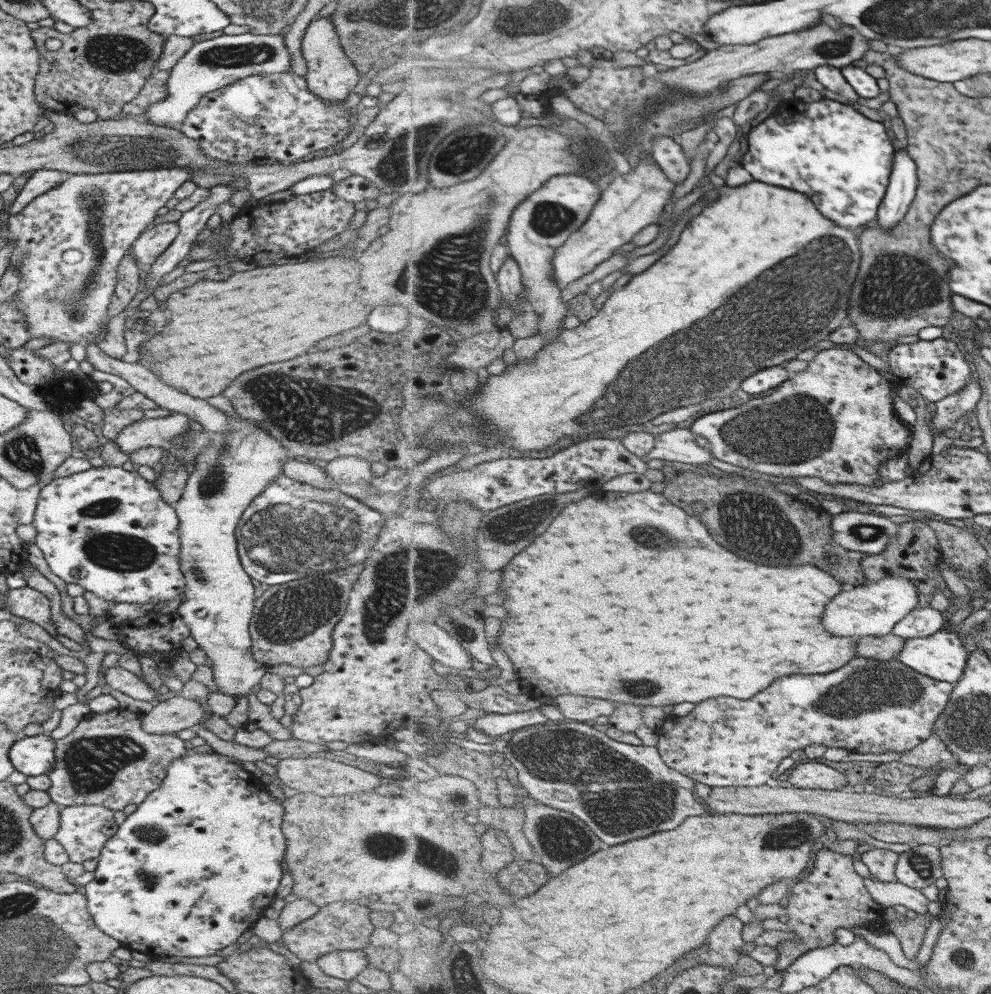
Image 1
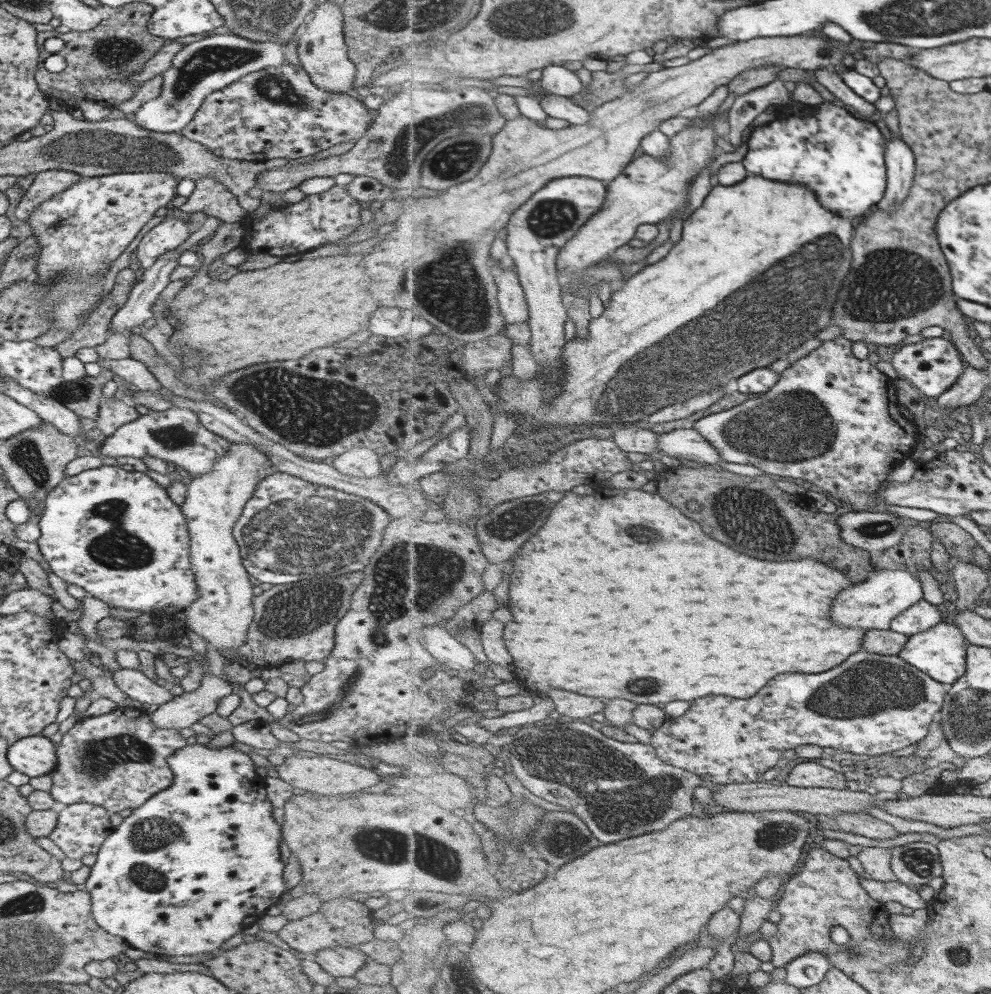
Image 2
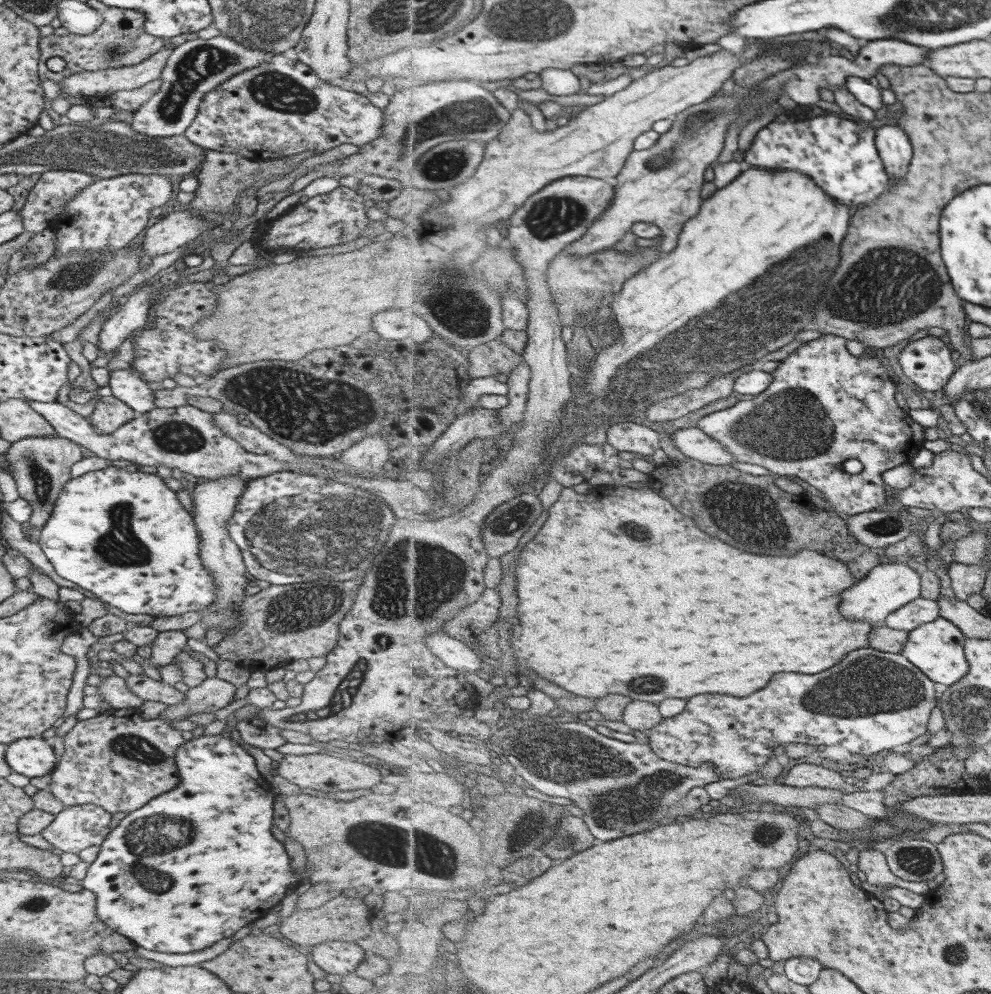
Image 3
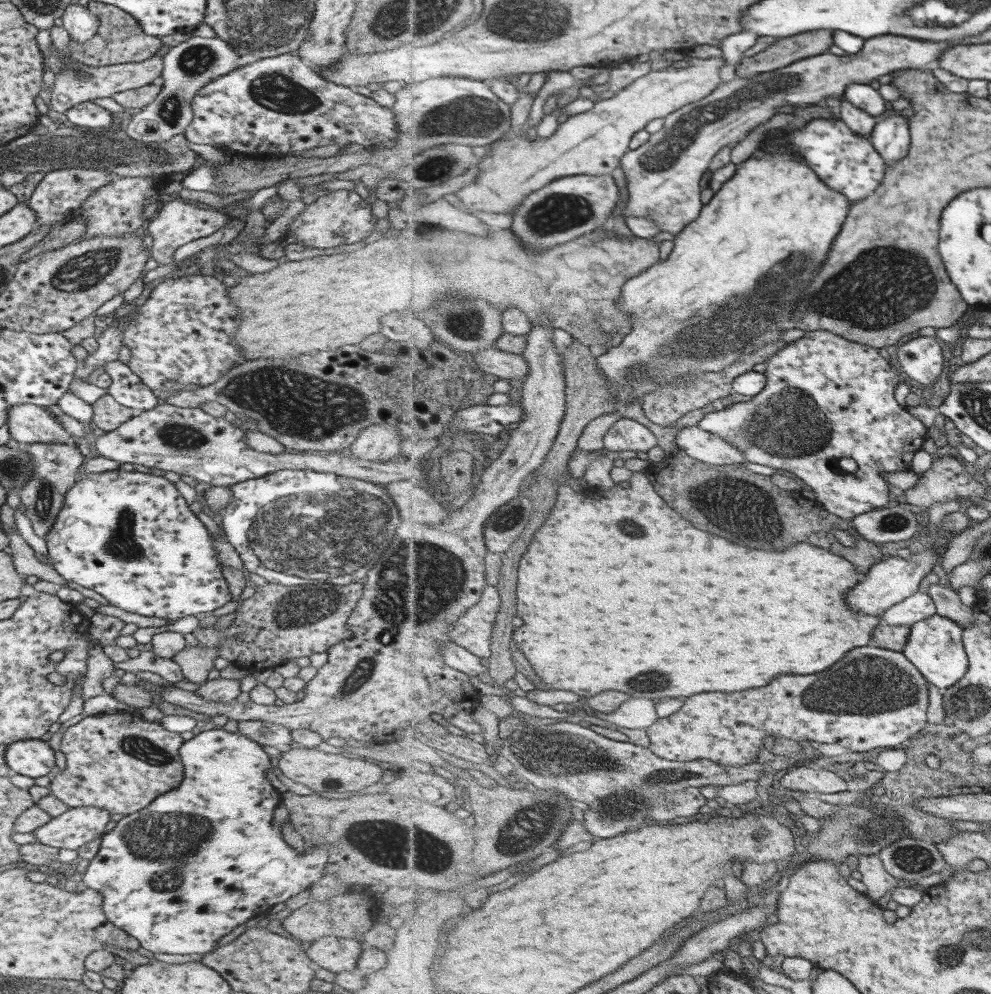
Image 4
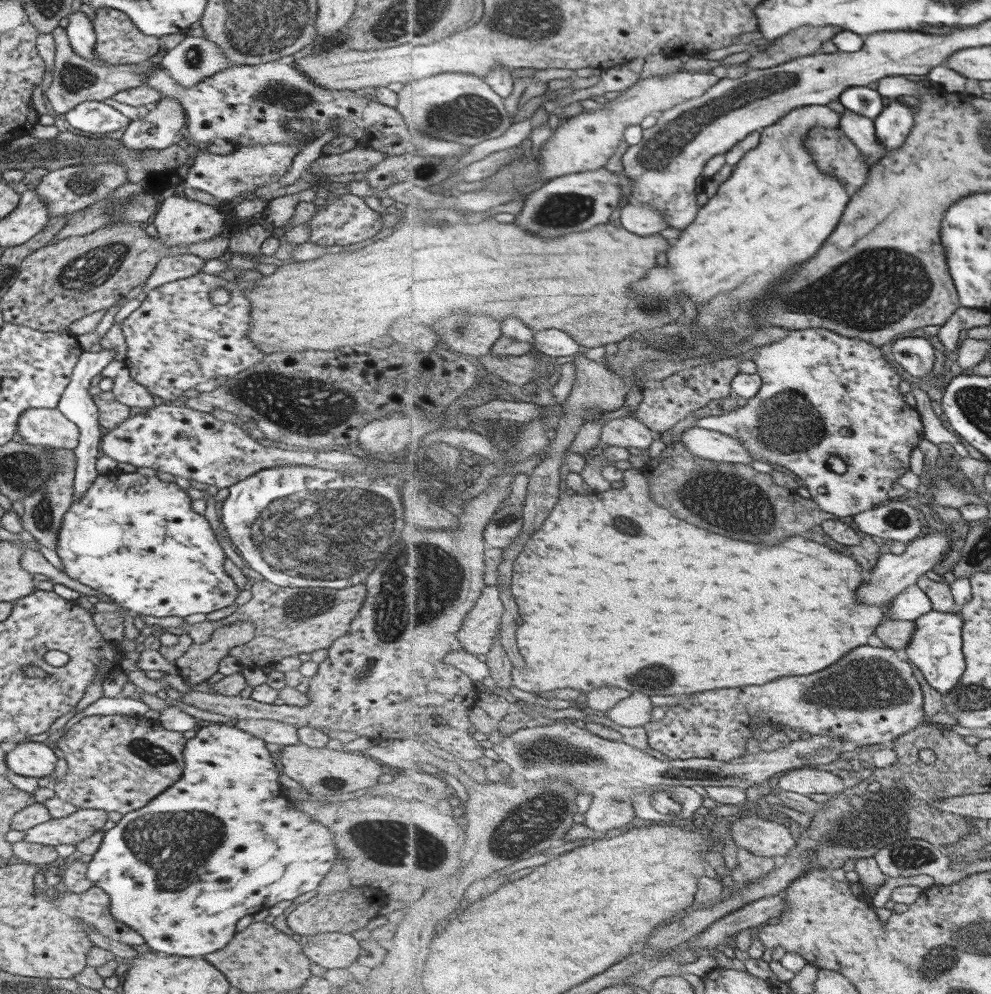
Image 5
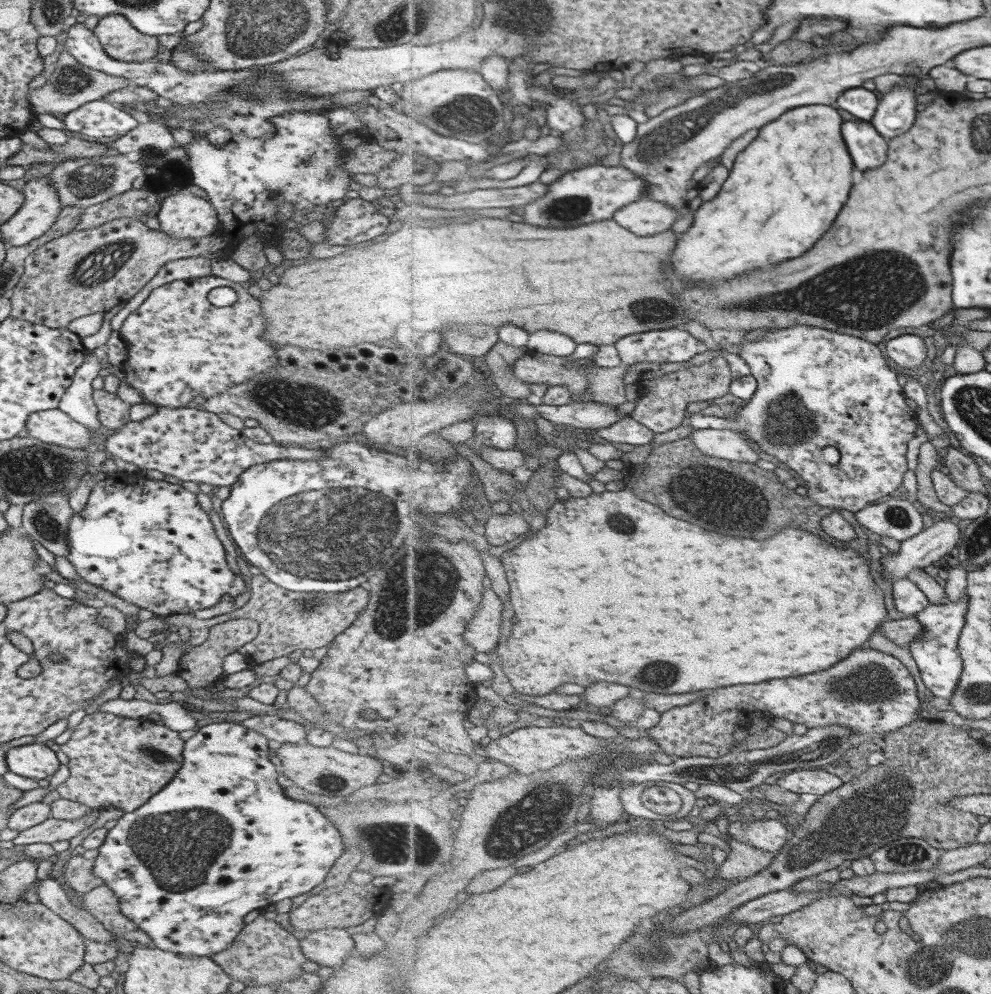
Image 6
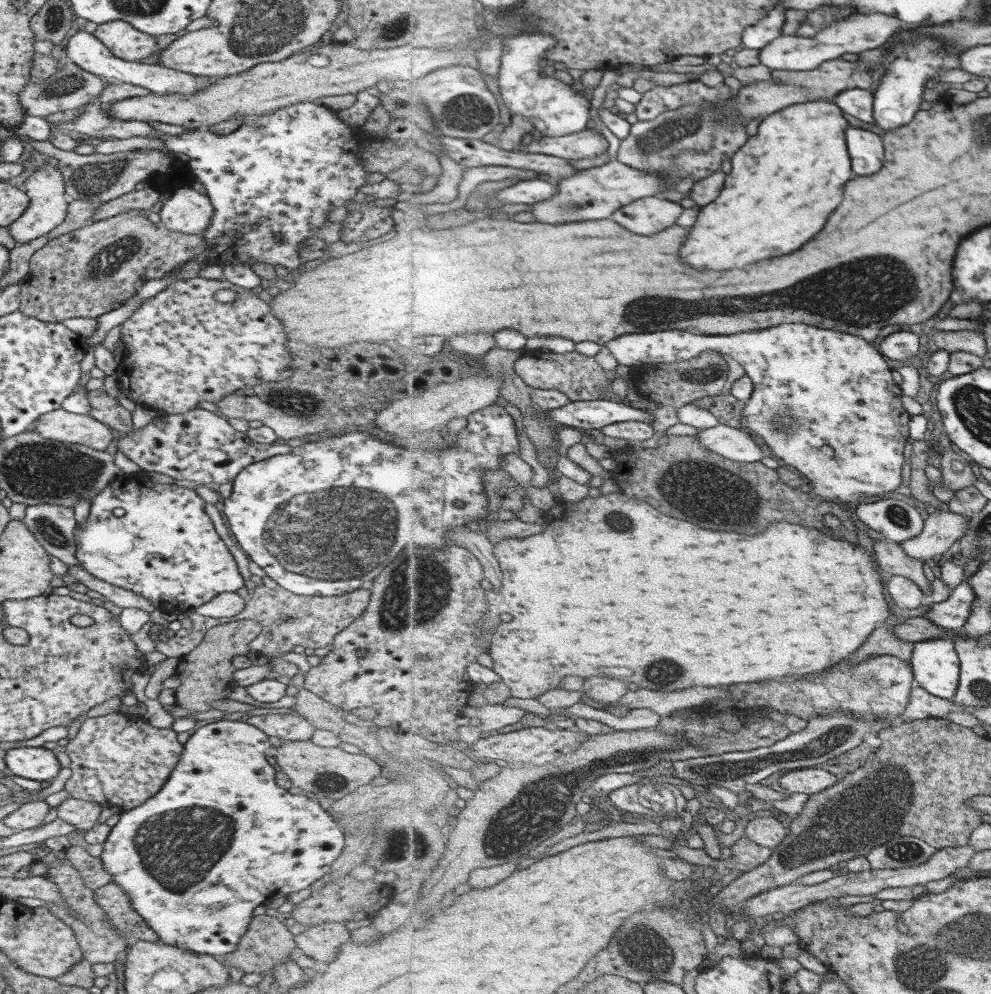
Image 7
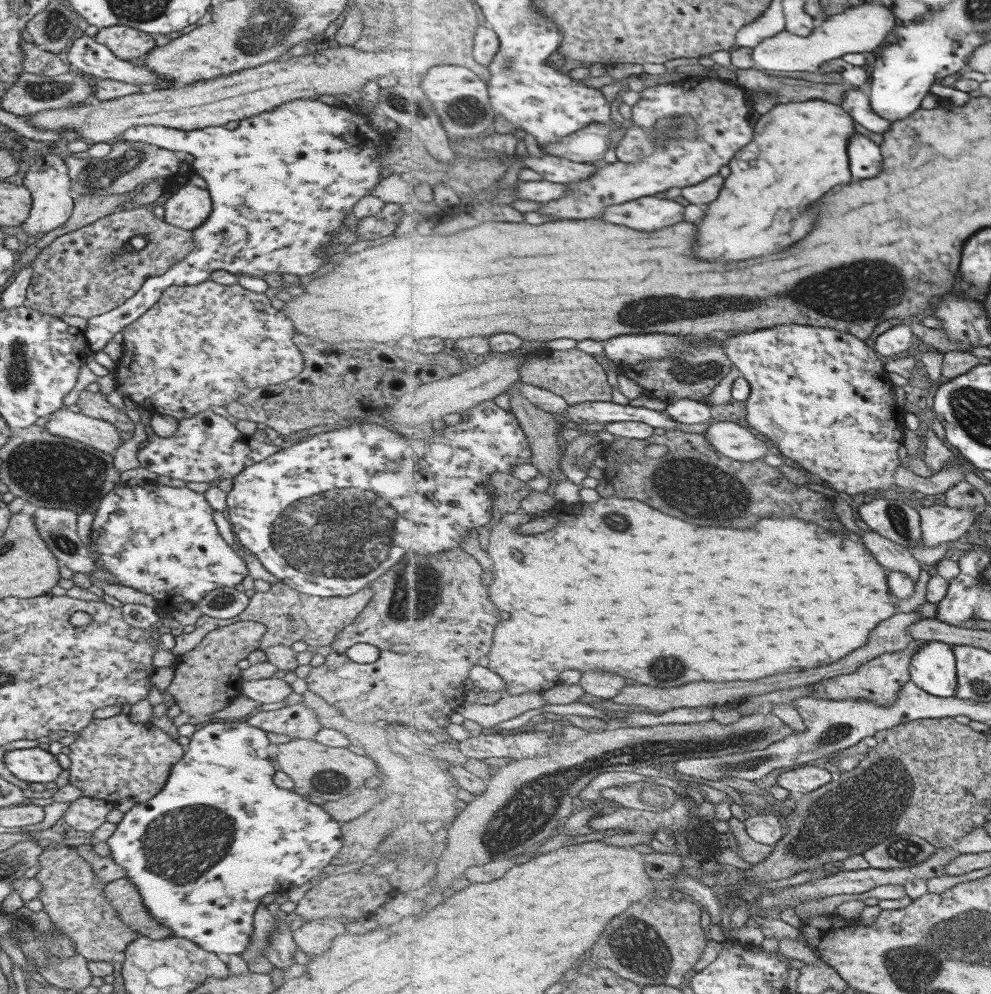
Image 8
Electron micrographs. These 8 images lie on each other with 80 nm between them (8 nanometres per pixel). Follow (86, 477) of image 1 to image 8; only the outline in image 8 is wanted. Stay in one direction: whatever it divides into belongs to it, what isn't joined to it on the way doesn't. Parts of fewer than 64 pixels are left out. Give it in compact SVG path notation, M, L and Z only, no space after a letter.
M154 481L133 486L118 482L93 514L91 546L95 549L88 548L89 557L95 569L105 568L119 584L150 594L163 608L173 609L184 602L197 604L212 590L234 587L248 575L244 559L218 533L213 511L204 494L187 487L176 488Z

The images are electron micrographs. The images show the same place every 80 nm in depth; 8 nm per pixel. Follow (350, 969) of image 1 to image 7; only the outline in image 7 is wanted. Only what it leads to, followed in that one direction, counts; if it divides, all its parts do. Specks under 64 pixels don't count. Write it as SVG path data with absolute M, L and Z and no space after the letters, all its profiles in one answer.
M323 922L298 929L294 938L299 952L313 958L318 965L332 962L341 946L351 941L349 930L340 922Z

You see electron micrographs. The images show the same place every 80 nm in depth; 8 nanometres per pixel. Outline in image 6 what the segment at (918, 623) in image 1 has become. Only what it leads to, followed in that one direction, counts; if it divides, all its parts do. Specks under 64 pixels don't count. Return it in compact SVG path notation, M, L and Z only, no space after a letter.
M910 578L894 582L894 599L897 610L906 617L920 616L932 604L930 597Z

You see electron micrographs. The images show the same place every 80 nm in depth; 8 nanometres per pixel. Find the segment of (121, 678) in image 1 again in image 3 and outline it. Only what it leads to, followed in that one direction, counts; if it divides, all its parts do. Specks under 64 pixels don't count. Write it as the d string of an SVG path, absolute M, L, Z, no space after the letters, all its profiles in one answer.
M130 673L125 683L134 695L142 698L144 702L154 701L174 706L186 700L186 694L174 689L173 685L162 682L162 680L156 681L148 675Z

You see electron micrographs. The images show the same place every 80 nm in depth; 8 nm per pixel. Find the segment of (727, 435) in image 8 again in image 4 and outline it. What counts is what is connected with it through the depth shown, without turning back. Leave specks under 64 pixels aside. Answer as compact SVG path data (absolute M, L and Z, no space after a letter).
M697 420L683 424L676 439L680 448L698 461L720 466L748 461L743 450L728 439L702 428Z

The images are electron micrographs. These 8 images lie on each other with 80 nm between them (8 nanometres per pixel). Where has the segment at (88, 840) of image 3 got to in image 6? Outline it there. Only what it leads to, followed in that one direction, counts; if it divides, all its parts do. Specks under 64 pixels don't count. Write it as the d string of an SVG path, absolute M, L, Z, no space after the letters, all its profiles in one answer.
M99 809L88 811L87 815L76 820L60 820L50 817L48 820L32 826L23 832L20 832L17 838L14 838L14 845L26 846L28 844L45 843L52 845L54 842L70 841L81 832L88 831L94 826L98 818Z

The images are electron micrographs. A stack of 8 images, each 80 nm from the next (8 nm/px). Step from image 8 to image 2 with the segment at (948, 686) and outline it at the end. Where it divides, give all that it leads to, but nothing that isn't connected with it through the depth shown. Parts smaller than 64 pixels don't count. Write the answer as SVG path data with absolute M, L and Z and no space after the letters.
M947 619L938 624L938 626L935 626L926 632L921 632L920 634L911 636L906 648L901 652L901 656L910 664L917 666L924 672L927 672L930 676L932 676L932 678L943 682L949 687L955 687L959 682L962 681L963 676L967 674L968 670L967 660L970 644L966 643L966 639L967 636L965 635L965 632L960 627L955 626L952 619Z

